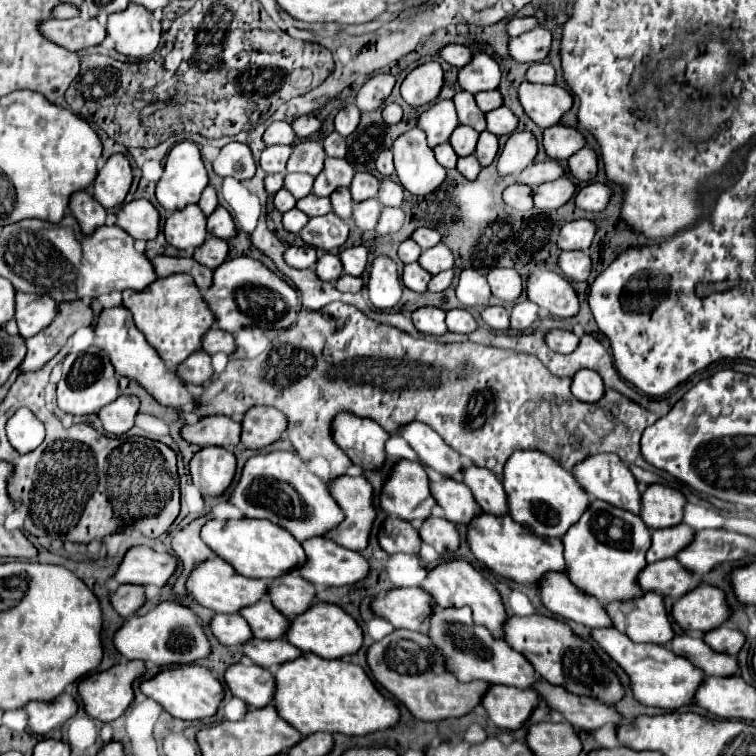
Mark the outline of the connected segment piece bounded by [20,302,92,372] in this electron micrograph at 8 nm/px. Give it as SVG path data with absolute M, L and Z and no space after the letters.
M70 302L70 304L58 304L62 314L48 326L42 334L36 334L26 342L26 358L20 366L22 372L36 372L40 370L48 360L52 360L60 348L66 344L70 334L74 334L80 326L86 326L92 322L92 312L90 308L82 306L80 302Z

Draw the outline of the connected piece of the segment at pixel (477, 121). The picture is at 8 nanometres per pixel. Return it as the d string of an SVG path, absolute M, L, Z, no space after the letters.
M460 90L454 94L452 98L454 106L456 106L456 114L458 114L458 120L460 124L466 124L466 126L472 126L474 130L482 132L486 128L486 120L484 120L484 112L476 106L474 102L474 96L466 90Z

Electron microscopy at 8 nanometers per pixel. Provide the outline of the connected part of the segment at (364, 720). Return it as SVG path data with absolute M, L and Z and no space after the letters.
M302 652L300 658L284 662L274 674L276 690L274 704L280 718L294 726L302 736L314 732L340 732L362 736L384 730L398 722L398 708L384 698L368 674L346 660L326 660L312 652Z

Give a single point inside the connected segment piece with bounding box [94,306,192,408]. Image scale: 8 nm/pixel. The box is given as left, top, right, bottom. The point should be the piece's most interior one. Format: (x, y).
(114, 332)

